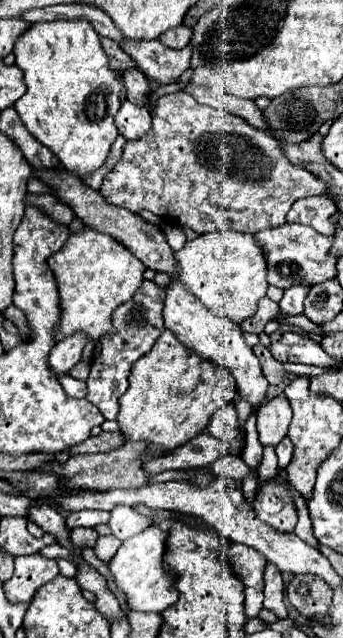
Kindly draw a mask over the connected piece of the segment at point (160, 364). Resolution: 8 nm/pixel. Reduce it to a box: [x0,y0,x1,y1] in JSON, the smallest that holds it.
[118,329,236,459]

